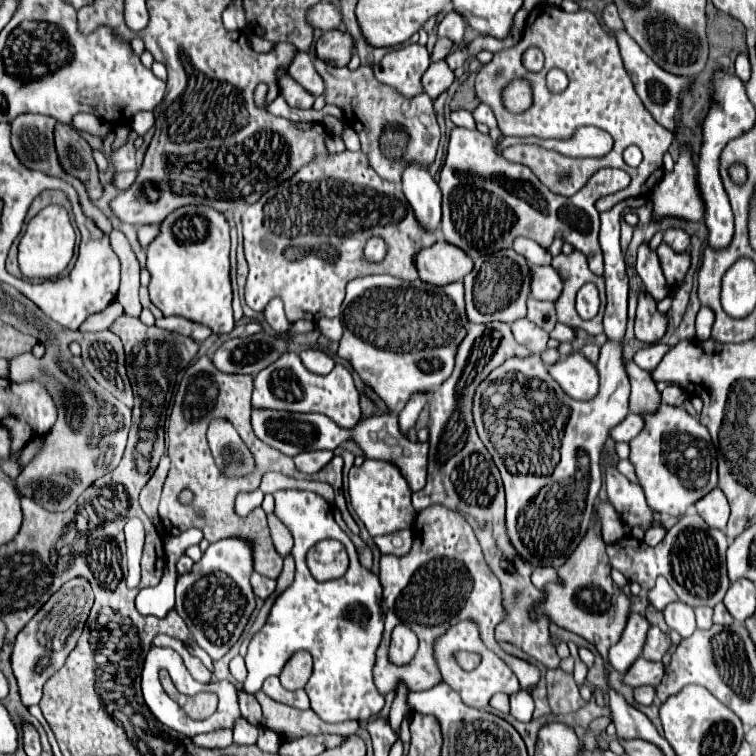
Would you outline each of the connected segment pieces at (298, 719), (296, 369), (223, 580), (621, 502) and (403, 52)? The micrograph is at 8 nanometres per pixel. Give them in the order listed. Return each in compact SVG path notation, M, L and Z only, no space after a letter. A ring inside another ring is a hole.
M256 692L256 698L264 712L264 726L278 736L282 736L282 742L292 742L308 734L356 734L358 722L342 722L342 724L326 724L322 722L312 710L298 710L286 704L280 704L272 698L268 698L264 692Z
M296 352L282 354L274 364L264 368L254 378L252 406L266 406L270 410L288 410L288 412L320 412L334 420L340 428L354 428L360 418L360 396L356 388L350 388L350 372L338 364L330 374L318 376L304 368Z
M226 538L210 544L194 568L178 576L176 582L176 612L192 632L196 644L212 658L220 660L240 638L252 610L254 592L250 588L252 550L248 542Z
M608 462L606 466L606 490L608 500L616 508L620 520L628 526L640 526L648 530L654 522L654 512L646 506L646 498L642 494L642 488L634 482L630 482L626 476L622 476L614 462Z
M420 44L392 50L378 64L374 64L374 76L378 82L394 88L404 98L412 98L422 92L420 78L430 66L428 56L426 46Z

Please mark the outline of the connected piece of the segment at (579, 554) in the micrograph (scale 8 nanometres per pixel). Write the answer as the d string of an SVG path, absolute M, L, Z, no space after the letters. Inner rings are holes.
M592 524L586 532L586 538L578 544L574 554L570 554L566 564L556 570L560 582L544 586L544 600L538 602L536 608L530 612L530 620L546 616L552 624L570 630L594 644L596 650L606 658L608 648L614 642L618 642L622 634L622 626L628 616L628 596L610 578L606 544L602 542L602 536L598 536L596 532L598 524Z

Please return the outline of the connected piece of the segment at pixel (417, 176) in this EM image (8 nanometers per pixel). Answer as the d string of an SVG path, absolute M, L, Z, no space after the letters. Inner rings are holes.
M410 166L410 170L406 170L406 174L402 176L402 186L406 200L414 210L416 222L424 230L436 232L440 226L442 200L436 180L430 176L428 170L422 170L422 166Z

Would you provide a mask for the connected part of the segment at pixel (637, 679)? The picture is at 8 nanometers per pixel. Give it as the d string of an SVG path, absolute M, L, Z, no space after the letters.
M642 656L636 658L636 662L622 674L624 684L636 688L636 686L658 686L658 682L662 680L662 670L664 664L662 662L646 662Z

